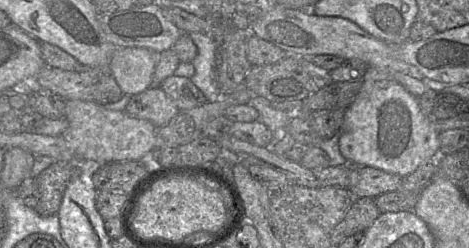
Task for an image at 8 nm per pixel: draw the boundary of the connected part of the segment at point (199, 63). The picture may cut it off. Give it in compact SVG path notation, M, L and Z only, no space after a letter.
M200 32L187 34L197 47L197 55L192 61L195 72L190 80L204 94L207 102L217 101L221 97L216 80L217 43L207 34Z

